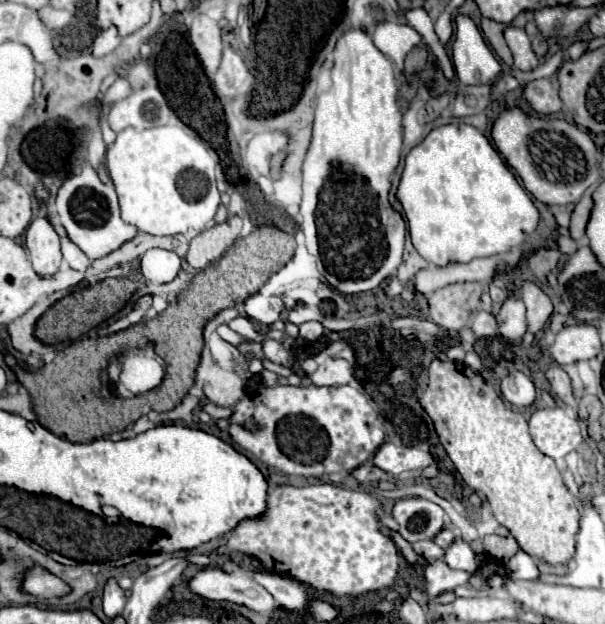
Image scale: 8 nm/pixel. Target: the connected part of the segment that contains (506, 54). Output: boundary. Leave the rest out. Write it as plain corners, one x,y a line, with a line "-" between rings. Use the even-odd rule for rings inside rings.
482,19
482,31
484,31
484,35
488,37
490,45
494,47
494,51
498,53
498,57
500,57
508,67
512,67
512,53
510,53
506,41
504,41
504,29
506,29
506,27
504,27
502,23
496,23
496,21
492,21
492,19

